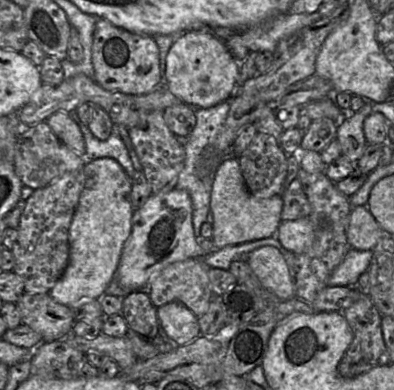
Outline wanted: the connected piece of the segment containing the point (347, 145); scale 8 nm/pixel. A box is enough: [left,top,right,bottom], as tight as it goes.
[337,104,373,162]

